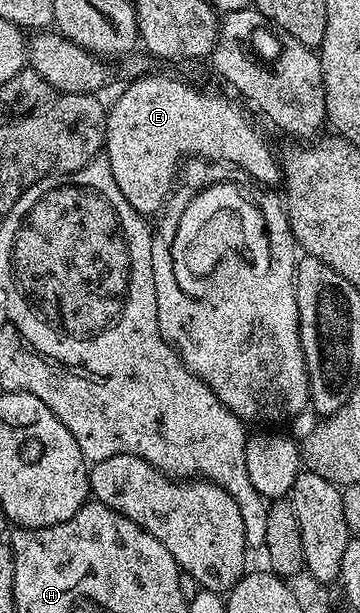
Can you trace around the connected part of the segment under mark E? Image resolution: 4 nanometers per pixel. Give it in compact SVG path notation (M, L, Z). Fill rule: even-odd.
M151 76L134 78L128 84L131 86L107 109L105 159L129 207L144 215L152 215L151 213L155 212L158 214L158 209L166 203L167 196L171 193L171 184L177 181L177 174L184 159L206 159L211 163L226 163L246 176L248 173L249 176L256 177L263 187L275 187L280 184L280 158L271 150L271 145L263 138L262 131L247 118L248 110L238 100L230 101L219 93L206 93L205 90L198 89L179 77Z

